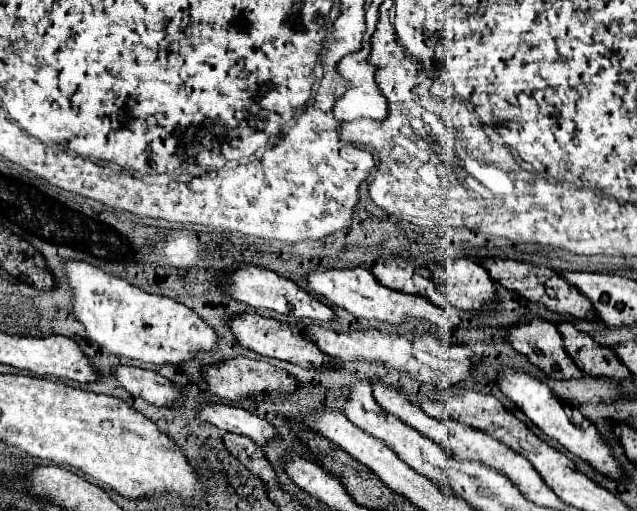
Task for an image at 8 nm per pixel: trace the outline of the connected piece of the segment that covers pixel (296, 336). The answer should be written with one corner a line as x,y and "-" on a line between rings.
243,312
243,314
235,314
227,320
229,330
233,332
235,340
261,354
261,356
271,356
271,358
279,358
279,360
287,360
293,362
301,368
311,368
311,366
327,366
327,364
337,364
337,360
325,356
321,350
317,350
317,346
309,340
303,338
301,334
301,326
299,324
285,324
285,322
277,322
273,318
263,318
255,312

